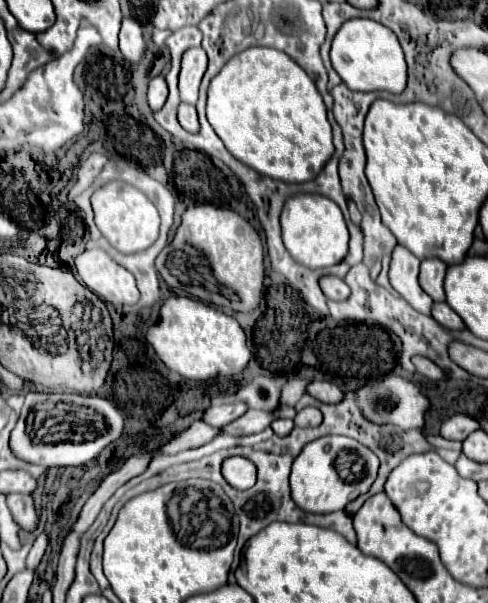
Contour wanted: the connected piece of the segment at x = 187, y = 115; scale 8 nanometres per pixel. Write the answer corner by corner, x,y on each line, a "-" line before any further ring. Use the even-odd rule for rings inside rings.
180,104
180,108
178,108
178,120
180,120
182,128
188,130
188,132
192,132
192,134
196,134
200,130
196,108
192,104

